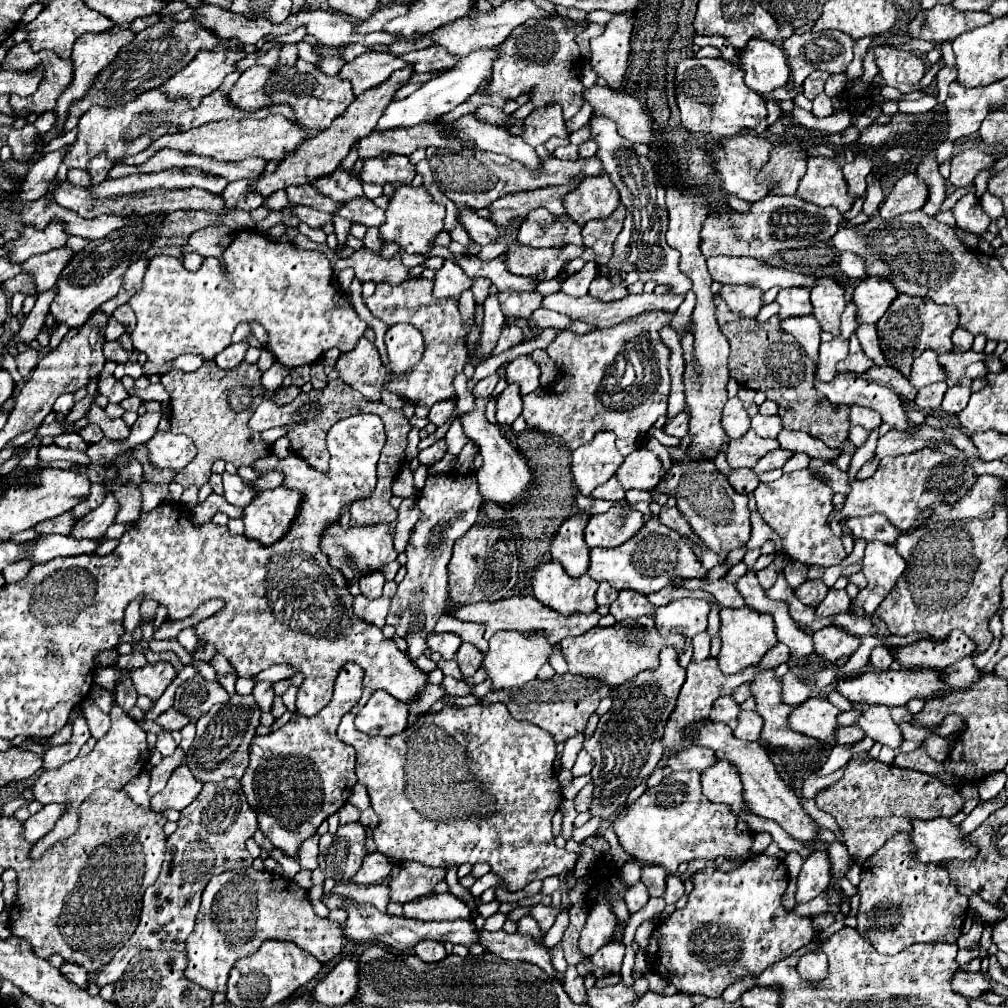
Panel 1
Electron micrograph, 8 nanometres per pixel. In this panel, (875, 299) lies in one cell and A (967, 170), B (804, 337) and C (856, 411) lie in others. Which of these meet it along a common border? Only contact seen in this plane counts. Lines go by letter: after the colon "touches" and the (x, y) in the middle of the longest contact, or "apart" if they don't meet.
A: apart
B: apart
C: apart

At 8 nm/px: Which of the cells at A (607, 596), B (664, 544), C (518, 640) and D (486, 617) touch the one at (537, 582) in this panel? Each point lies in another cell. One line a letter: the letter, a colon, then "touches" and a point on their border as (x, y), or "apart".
A: touches (595, 593)
B: touches (592, 578)
C: apart
D: touches (556, 609)

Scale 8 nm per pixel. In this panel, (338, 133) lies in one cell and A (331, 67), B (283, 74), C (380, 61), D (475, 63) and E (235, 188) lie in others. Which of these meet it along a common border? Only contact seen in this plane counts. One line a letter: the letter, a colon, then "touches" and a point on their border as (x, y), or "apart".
A: apart
B: touches (338, 115)
C: touches (382, 83)
D: touches (381, 115)
E: touches (256, 190)

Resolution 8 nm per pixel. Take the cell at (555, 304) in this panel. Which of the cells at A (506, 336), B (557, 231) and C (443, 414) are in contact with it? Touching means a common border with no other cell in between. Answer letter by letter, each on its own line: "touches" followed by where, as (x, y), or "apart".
A: apart
B: apart
C: apart

